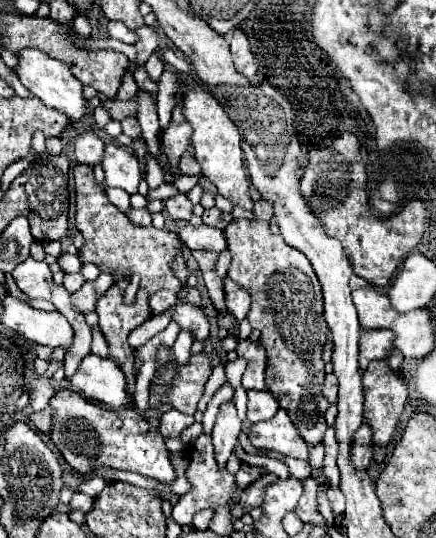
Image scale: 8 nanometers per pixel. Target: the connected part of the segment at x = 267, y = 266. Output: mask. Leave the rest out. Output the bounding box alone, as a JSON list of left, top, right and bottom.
[224,219,328,446]

